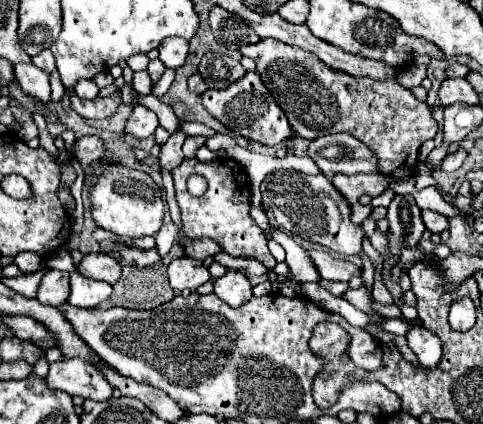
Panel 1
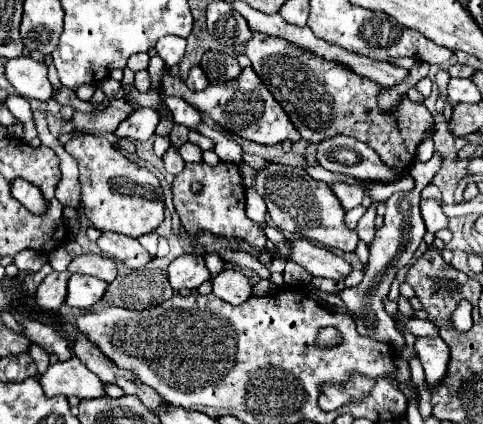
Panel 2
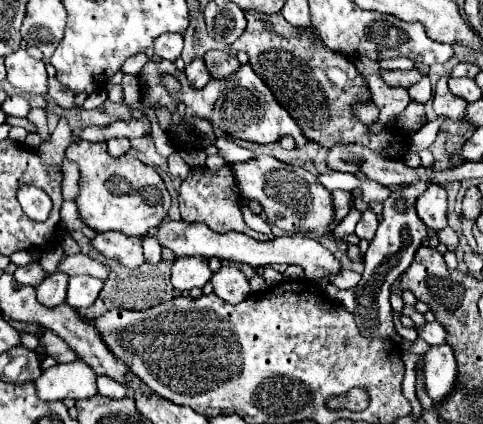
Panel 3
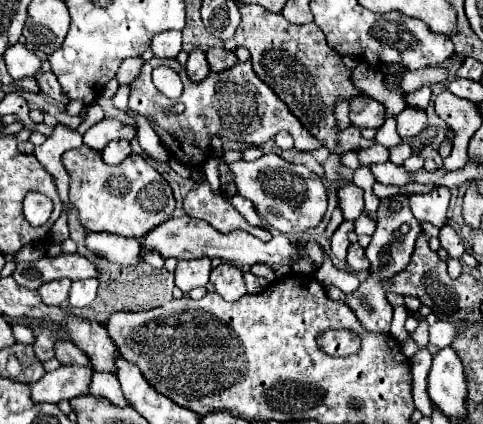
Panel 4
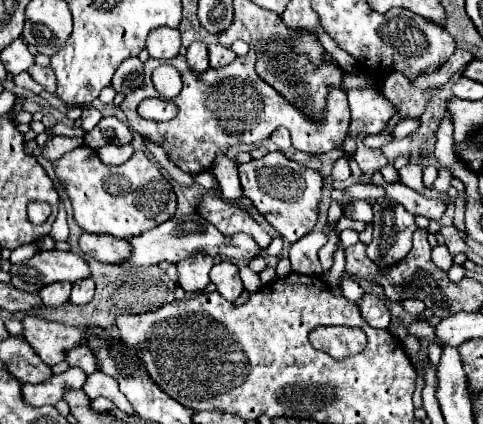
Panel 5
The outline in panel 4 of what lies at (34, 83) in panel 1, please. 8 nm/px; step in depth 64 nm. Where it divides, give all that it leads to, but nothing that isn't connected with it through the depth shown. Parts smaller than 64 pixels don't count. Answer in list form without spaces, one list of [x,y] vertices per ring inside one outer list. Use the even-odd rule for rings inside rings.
[[[16,44],[14,48],[8,48],[8,52],[4,52],[4,60],[6,60],[6,68],[8,74],[14,80],[24,80],[24,78],[36,78],[42,72],[42,62],[36,54],[32,54],[26,46]]]

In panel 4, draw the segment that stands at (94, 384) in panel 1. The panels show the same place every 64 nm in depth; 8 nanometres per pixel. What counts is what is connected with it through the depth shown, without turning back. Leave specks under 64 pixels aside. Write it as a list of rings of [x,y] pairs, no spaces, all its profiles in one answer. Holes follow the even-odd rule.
[[[60,366],[46,372],[42,380],[30,384],[32,400],[40,402],[60,402],[76,396],[90,394],[90,380],[94,370],[90,366]]]

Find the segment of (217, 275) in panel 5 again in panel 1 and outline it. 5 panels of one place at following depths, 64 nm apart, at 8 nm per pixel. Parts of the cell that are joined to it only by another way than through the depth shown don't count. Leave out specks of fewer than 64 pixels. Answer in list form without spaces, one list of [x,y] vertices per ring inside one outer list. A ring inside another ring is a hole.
[[[228,270],[222,278],[214,280],[214,294],[228,306],[238,308],[252,298],[252,286],[242,272]]]

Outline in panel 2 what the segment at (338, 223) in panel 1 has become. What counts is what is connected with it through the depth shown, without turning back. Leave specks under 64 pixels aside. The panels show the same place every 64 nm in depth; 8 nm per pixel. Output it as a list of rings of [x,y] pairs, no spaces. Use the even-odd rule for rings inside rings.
[[[270,164],[262,172],[254,172],[248,166],[240,166],[246,188],[254,186],[268,206],[268,214],[276,228],[282,232],[298,232],[302,238],[308,238],[326,248],[340,248],[344,252],[354,252],[360,238],[356,230],[350,230],[344,222],[344,208],[332,188],[326,182],[310,178],[302,168],[286,164]]]

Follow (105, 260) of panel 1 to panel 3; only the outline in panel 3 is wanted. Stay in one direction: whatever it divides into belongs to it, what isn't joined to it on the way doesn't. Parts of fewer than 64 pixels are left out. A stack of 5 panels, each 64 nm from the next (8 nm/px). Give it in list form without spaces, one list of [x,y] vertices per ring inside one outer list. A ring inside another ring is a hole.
[[[74,254],[74,256],[66,256],[60,264],[58,264],[60,272],[66,272],[68,276],[76,276],[76,274],[90,274],[94,278],[106,280],[110,276],[110,268],[86,254]]]

